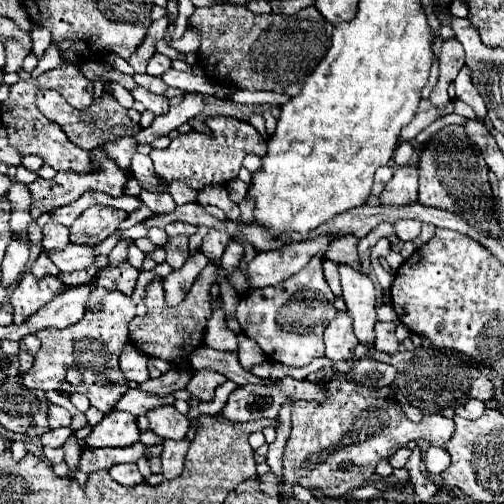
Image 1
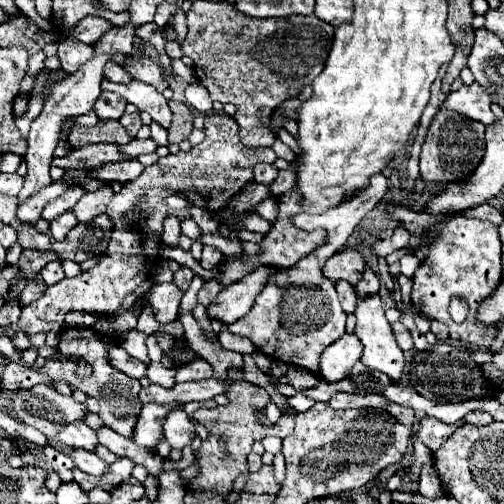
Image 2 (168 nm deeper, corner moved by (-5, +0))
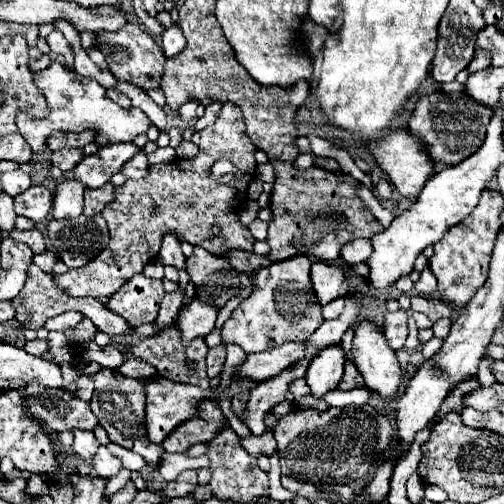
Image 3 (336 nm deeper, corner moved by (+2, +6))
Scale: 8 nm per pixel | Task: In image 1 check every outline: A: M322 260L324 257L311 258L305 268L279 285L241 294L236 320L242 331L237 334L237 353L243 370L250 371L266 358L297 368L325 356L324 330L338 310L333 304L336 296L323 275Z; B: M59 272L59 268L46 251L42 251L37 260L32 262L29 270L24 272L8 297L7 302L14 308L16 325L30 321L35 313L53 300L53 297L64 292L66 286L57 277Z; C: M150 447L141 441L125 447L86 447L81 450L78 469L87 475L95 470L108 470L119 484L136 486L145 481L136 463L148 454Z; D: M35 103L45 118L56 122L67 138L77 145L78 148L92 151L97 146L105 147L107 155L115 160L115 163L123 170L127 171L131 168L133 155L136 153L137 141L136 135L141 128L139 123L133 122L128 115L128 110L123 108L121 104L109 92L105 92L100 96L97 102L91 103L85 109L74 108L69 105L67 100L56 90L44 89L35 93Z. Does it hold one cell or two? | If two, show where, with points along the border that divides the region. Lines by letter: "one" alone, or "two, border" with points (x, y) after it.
A: two, border (242, 333), (248, 335), (266, 357)
B: two, border (29, 271), (39, 278), (45, 274), (56, 276)
C: two, border (135, 463), (117, 462), (107, 469)
D: two, border (135, 135), (124, 135), (107, 140), (102, 145)

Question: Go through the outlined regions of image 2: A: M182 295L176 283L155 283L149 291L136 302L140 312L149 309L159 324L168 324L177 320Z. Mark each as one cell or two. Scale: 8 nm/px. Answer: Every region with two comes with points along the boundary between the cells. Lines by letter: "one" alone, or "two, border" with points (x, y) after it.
A: one

